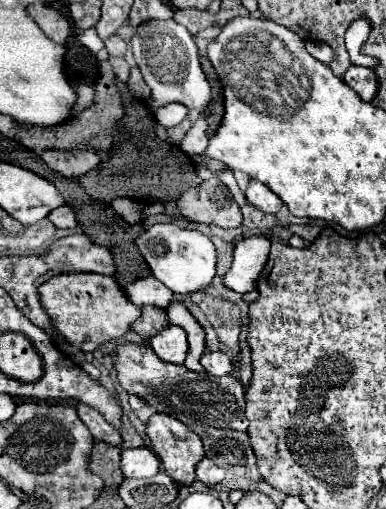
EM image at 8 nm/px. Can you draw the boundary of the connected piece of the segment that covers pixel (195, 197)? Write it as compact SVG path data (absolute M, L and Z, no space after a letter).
M218 175L216 179L212 177L200 187L186 191L178 199L178 207L182 215L192 223L220 225L224 229L238 227L242 223L240 207Z

